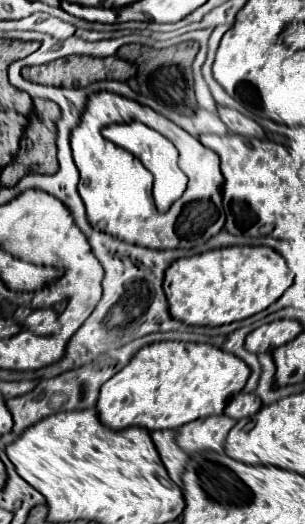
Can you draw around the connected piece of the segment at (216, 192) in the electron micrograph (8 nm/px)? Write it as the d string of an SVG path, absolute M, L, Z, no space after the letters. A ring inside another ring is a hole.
M107 90L91 94L81 122L71 132L71 150L81 174L79 194L85 202L87 218L93 228L105 234L157 250L193 248L197 244L207 242L225 224L225 212L221 204L223 174L219 170L219 156L205 148L197 138L189 136L189 132L185 132L181 126L169 122L163 114L139 104L137 100ZM131 120L139 120L149 128L165 134L179 150L179 168L185 172L189 182L185 194L177 202L173 202L167 212L157 212L151 194L153 178L147 178L147 172L145 168L141 168L141 162L131 152L109 144L109 140L101 136L103 126L115 122L123 124Z

